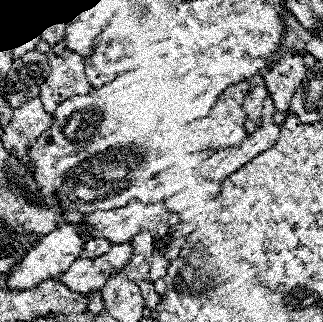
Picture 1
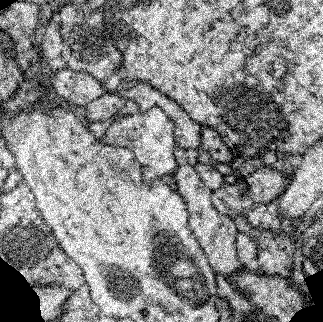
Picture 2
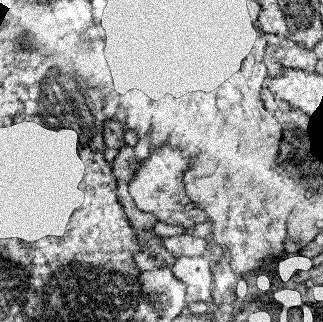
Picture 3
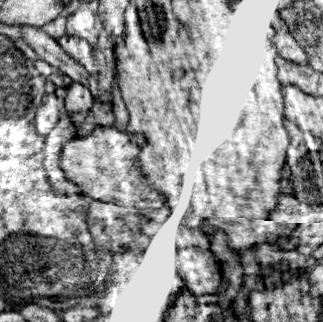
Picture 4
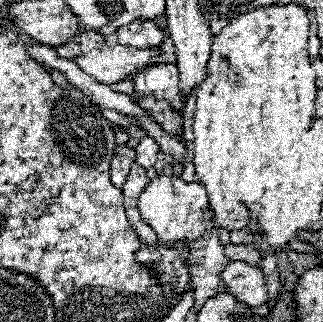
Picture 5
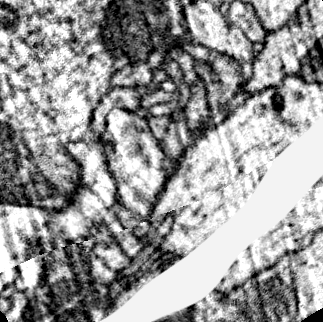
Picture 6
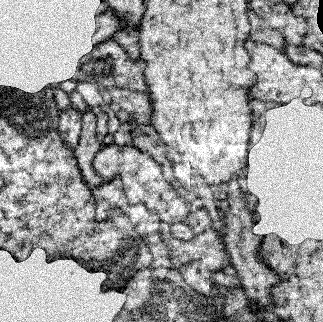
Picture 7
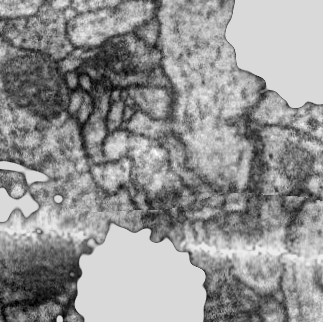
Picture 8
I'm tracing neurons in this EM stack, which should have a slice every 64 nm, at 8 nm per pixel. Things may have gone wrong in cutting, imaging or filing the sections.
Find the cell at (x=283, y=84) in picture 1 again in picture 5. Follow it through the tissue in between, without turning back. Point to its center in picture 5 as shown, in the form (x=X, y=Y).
(x=247, y=284)

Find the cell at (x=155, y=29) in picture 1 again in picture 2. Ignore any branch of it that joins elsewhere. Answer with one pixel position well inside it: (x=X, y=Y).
(x=31, y=256)

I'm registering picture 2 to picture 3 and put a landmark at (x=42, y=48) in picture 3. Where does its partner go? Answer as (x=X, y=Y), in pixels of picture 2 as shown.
(x=316, y=151)

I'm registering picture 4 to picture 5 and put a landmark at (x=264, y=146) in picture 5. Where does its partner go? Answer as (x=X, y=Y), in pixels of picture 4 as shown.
(x=191, y=92)

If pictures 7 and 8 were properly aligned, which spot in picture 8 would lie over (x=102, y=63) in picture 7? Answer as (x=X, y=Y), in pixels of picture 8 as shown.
(x=117, y=53)

